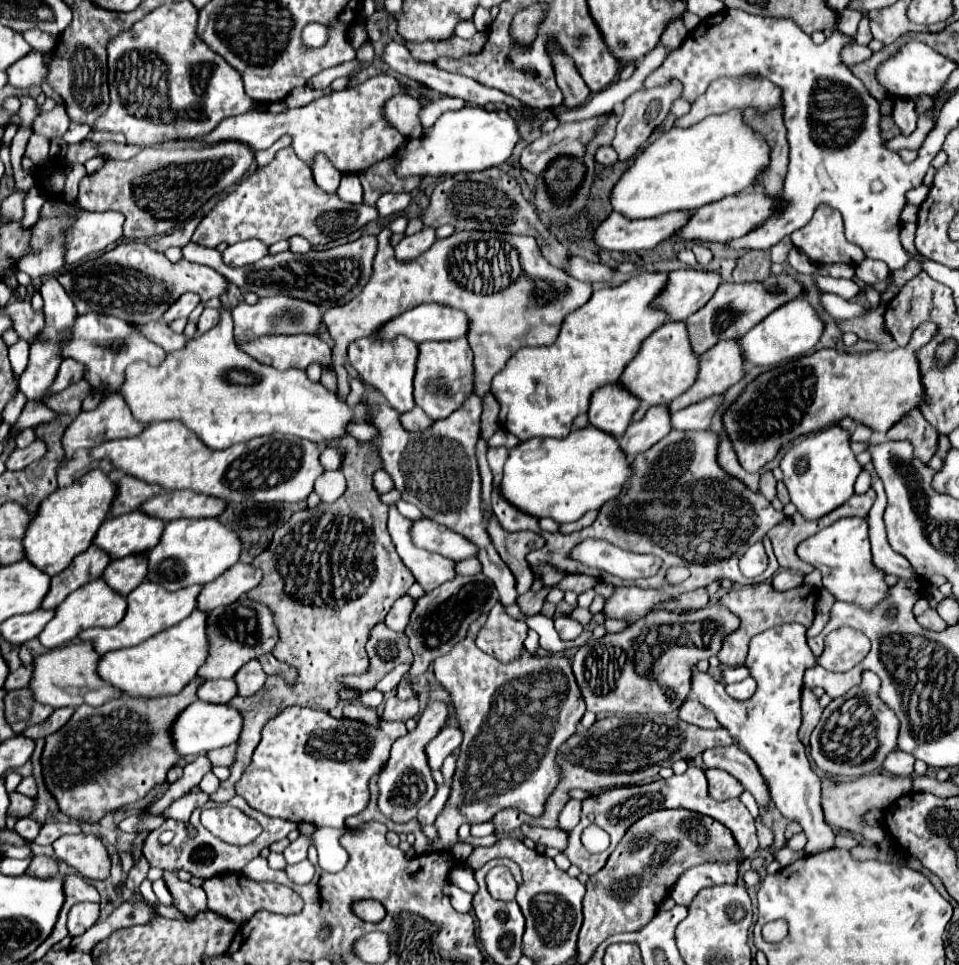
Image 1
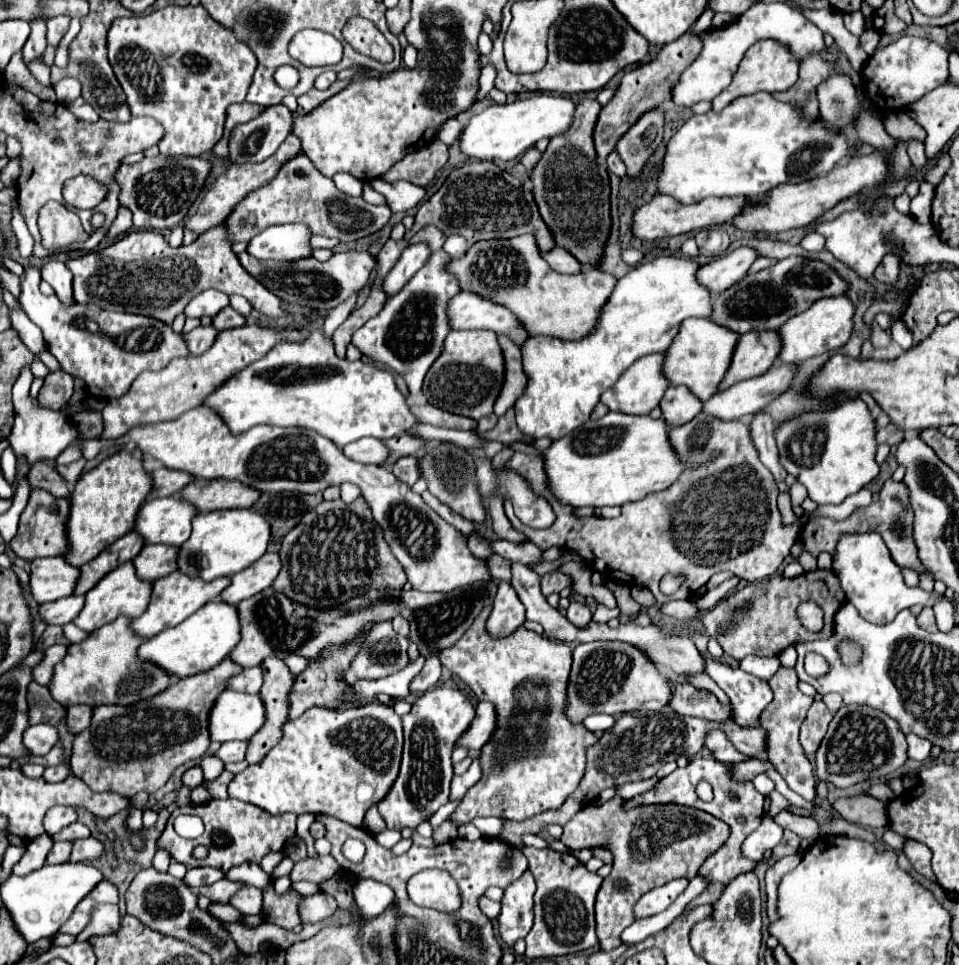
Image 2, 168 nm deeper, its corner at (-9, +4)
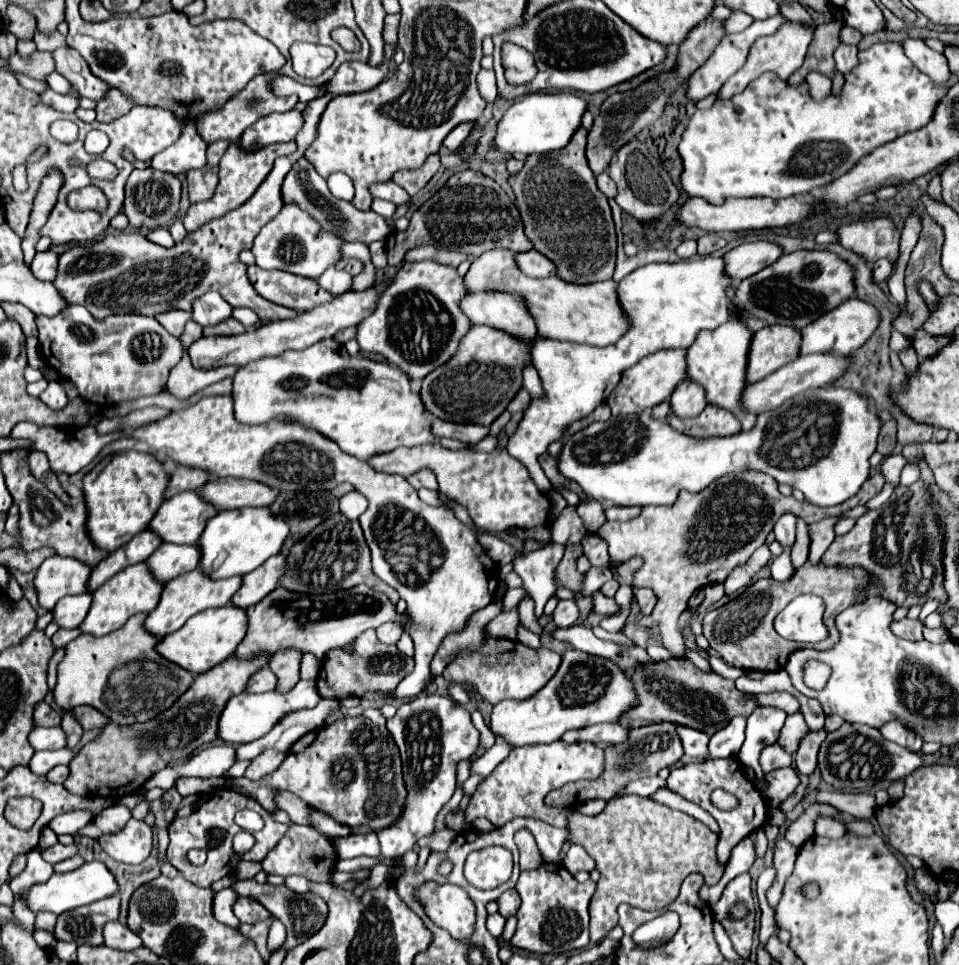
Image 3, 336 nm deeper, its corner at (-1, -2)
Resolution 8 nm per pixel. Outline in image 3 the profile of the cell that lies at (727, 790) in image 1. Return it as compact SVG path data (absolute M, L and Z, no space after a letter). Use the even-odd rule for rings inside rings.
M782 768L782 770L774 770L766 776L768 780L768 788L765 791L765 798L768 800L770 808L781 805L800 784L796 770L792 768Z

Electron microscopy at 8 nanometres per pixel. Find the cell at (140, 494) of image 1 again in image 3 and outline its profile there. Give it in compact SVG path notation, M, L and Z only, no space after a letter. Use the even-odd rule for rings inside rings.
M176 468L170 478L166 498L178 494L180 490L198 490L210 480L210 472L198 472L198 468Z

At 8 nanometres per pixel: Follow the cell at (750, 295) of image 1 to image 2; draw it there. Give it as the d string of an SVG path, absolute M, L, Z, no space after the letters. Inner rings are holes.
M790 256L772 268L744 276L740 282L718 294L714 298L710 320L718 326L728 326L728 330L734 330L736 334L746 334L750 330L778 330L782 322L806 310L812 302L826 296L840 296L844 290L846 282L826 264Z

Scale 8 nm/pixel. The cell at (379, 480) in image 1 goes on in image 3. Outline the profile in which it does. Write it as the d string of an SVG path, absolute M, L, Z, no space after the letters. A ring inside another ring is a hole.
M426 468L426 470L420 470L420 472L416 472L416 474L412 474L412 476L408 478L408 482L410 482L410 484L416 488L416 490L420 490L420 488L438 490L436 476L434 476L434 472L430 472L428 468Z

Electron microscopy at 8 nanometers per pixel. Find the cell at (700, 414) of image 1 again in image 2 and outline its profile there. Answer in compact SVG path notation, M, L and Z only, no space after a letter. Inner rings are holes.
M780 364L778 368L774 370L768 370L766 374L758 376L758 378L750 378L750 380L744 380L744 382L738 382L722 392L716 392L710 400L704 402L702 406L702 412L704 414L710 414L718 420L746 420L750 418L754 412L758 412L760 408L764 408L768 402L772 402L778 394L782 394L788 384L792 382L792 376L794 376L794 364Z

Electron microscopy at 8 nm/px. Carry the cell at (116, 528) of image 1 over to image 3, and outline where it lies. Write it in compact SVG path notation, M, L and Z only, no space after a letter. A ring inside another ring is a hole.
M180 492L160 506L150 522L150 530L154 528L164 542L196 544L202 528L206 528L206 520L216 512L218 508L202 500L198 492Z

